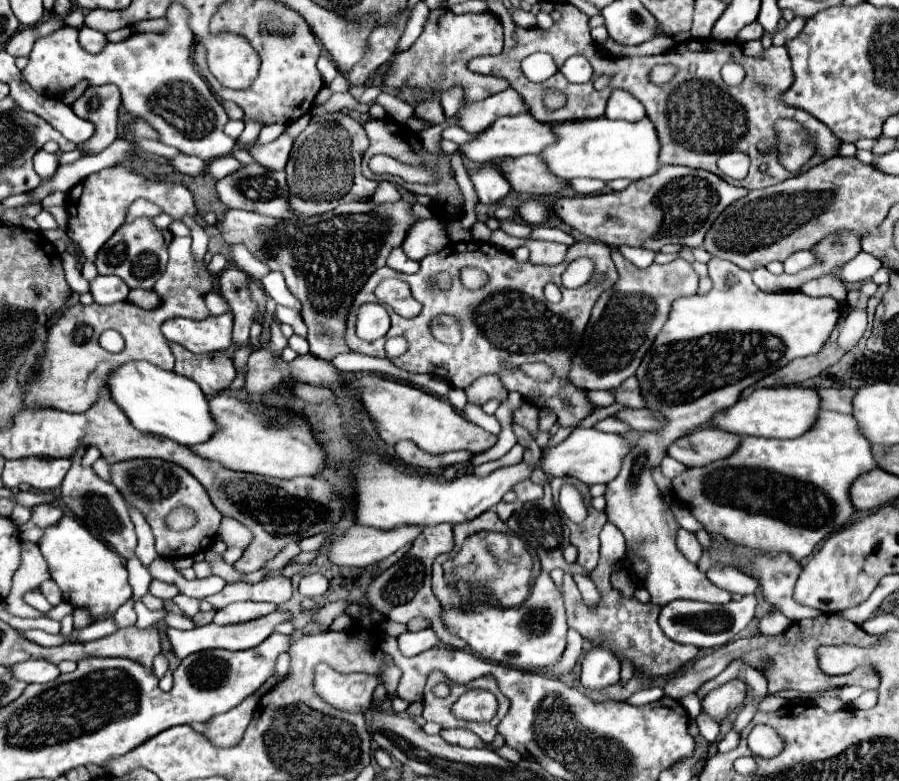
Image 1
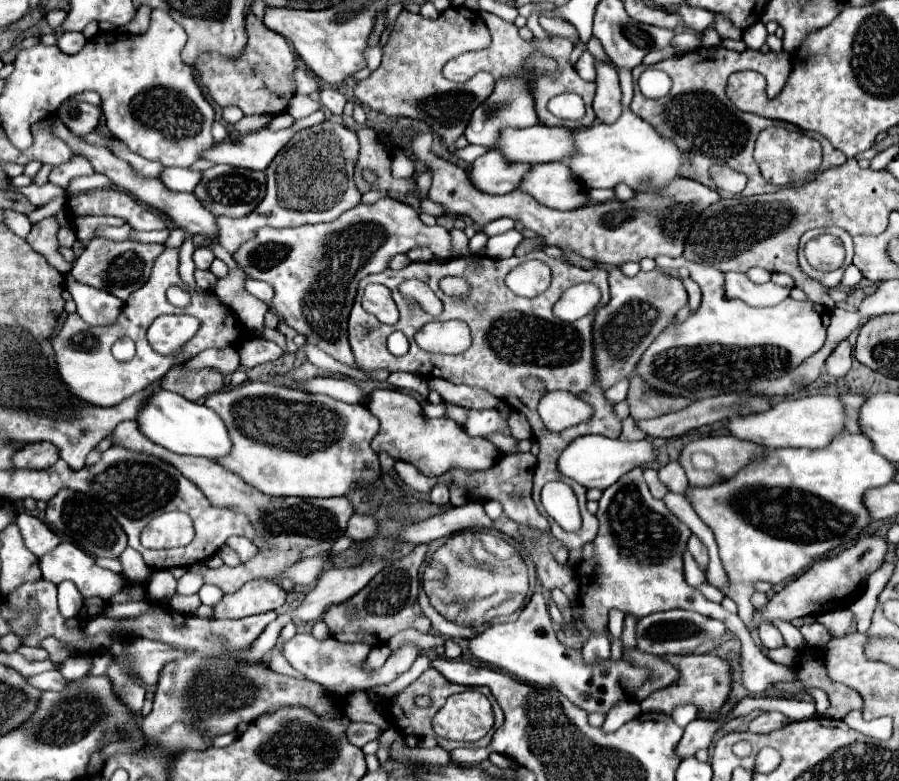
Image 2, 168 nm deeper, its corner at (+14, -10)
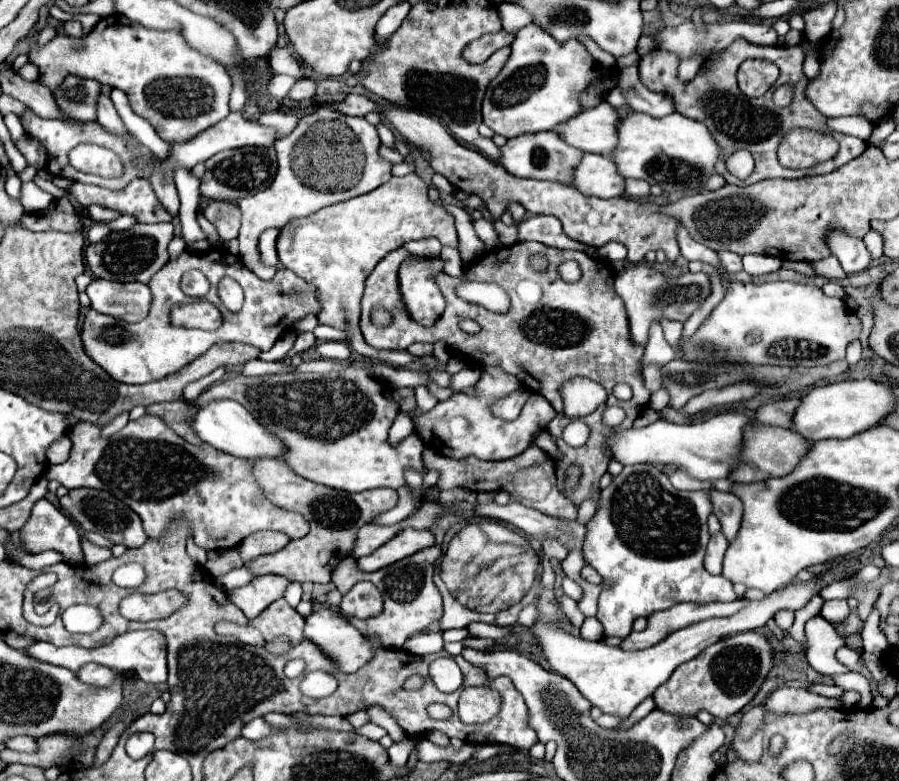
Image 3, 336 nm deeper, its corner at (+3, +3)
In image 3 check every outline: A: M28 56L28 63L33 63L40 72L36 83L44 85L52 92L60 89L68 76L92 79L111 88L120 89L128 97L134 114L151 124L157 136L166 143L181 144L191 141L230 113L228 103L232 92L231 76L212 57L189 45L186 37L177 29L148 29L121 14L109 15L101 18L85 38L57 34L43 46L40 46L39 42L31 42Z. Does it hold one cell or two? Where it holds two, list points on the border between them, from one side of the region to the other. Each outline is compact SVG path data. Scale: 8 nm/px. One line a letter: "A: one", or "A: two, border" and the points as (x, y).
A: one

